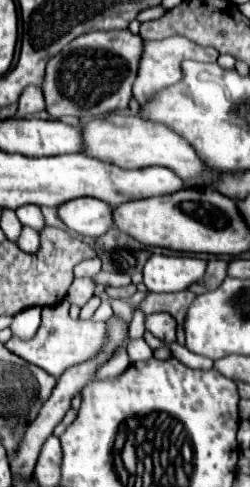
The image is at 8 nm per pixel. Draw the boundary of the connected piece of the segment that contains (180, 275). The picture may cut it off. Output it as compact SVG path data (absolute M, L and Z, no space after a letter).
M154 254L144 266L148 292L180 292L206 274L206 260L192 256Z

